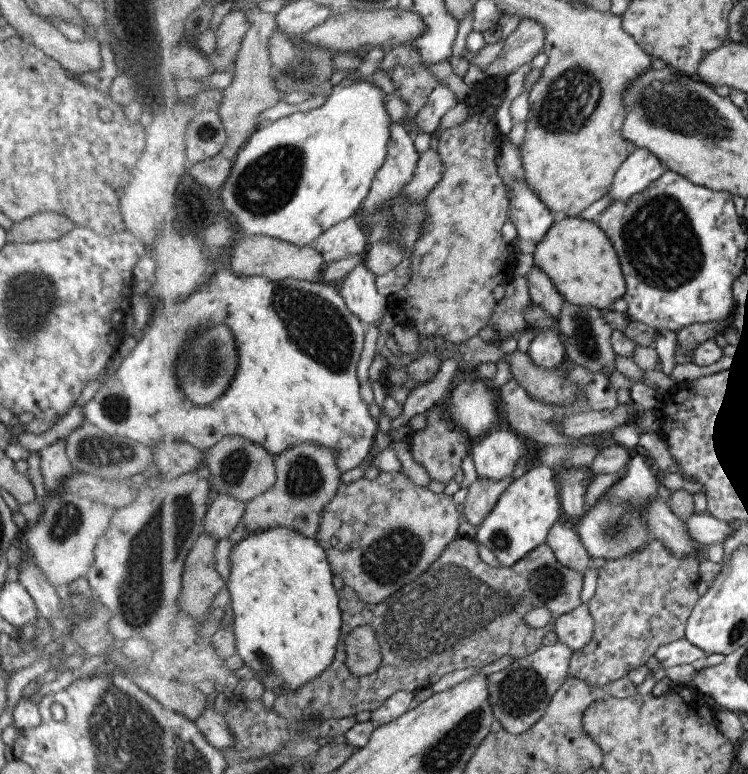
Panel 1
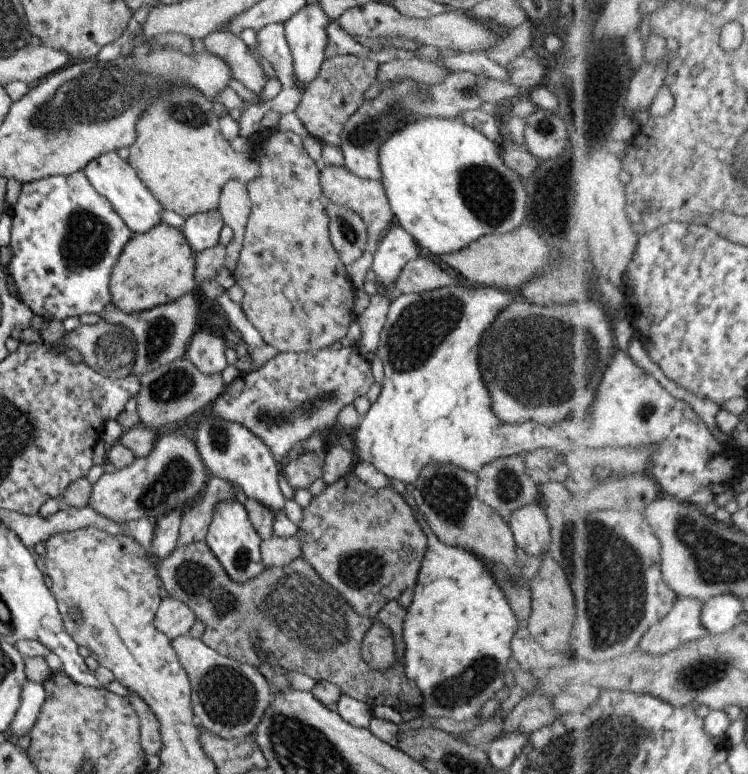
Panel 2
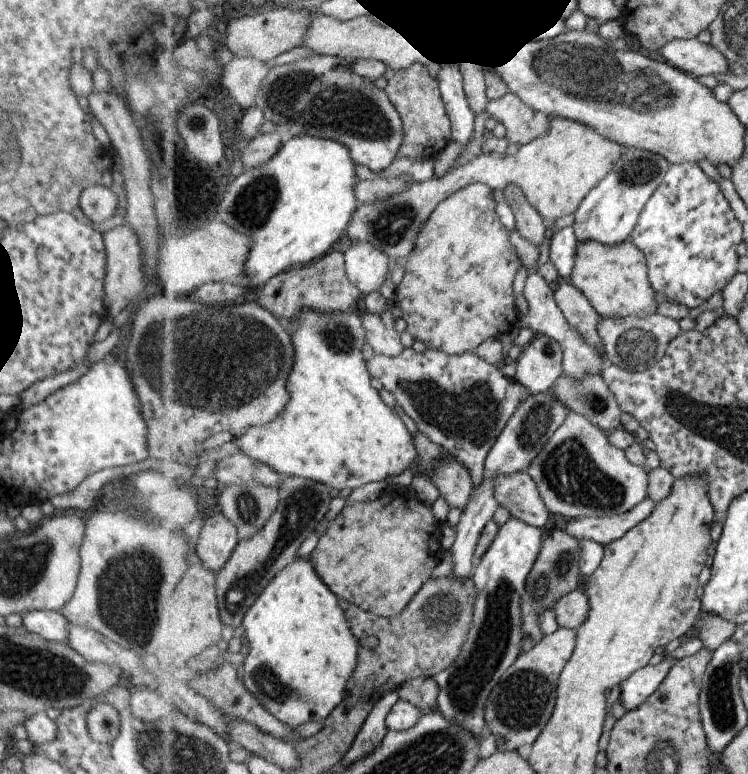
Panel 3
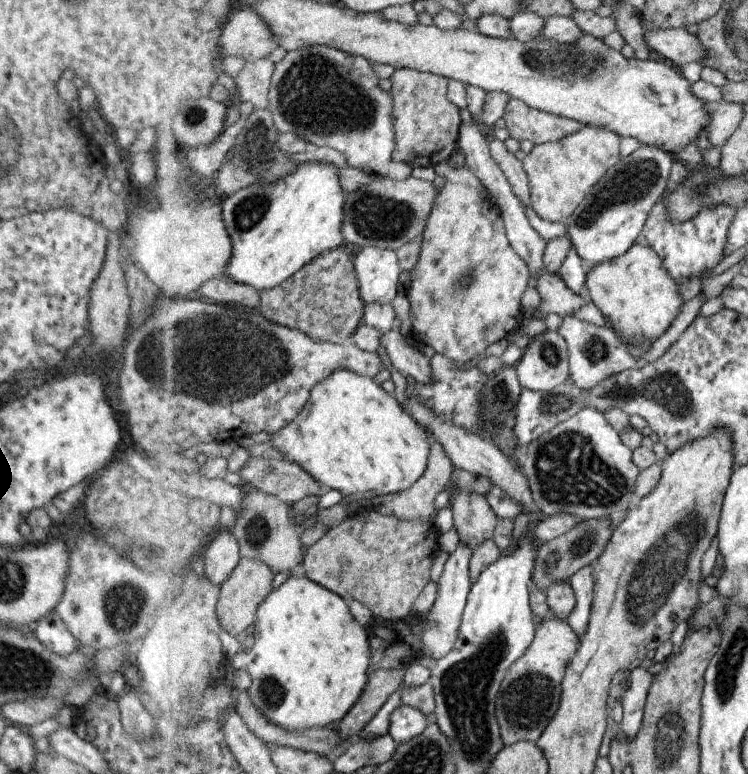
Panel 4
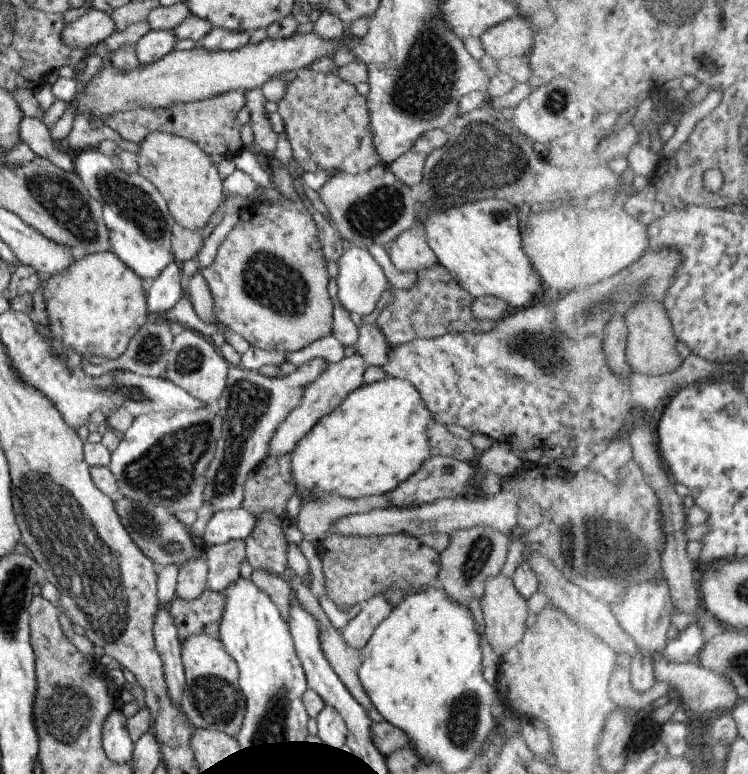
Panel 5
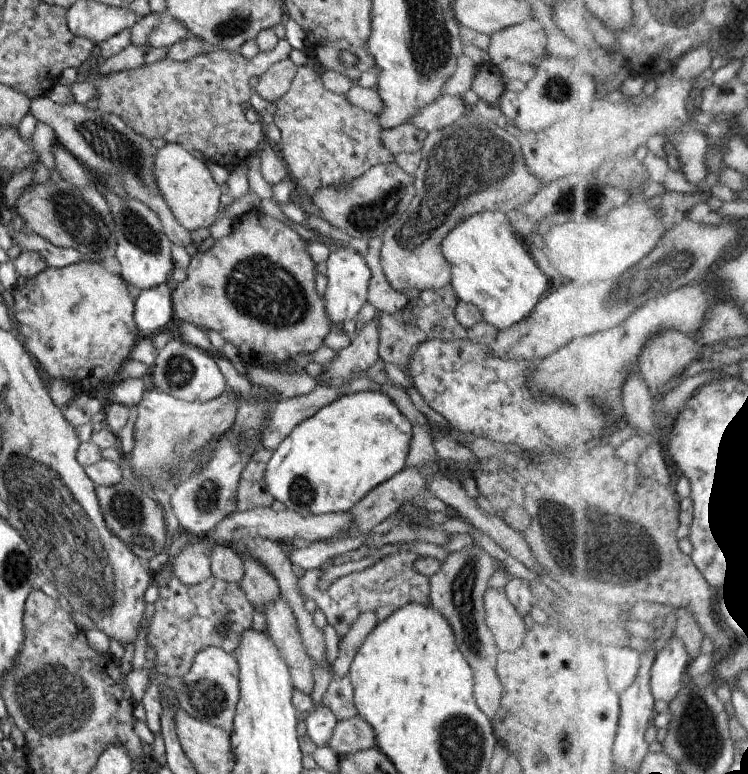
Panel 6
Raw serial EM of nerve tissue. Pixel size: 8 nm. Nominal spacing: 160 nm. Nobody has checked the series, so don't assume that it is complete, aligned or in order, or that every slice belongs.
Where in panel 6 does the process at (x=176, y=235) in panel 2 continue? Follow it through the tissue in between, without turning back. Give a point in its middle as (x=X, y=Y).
(x=78, y=322)

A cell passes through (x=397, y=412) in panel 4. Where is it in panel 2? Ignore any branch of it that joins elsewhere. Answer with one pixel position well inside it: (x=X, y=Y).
(x=433, y=408)

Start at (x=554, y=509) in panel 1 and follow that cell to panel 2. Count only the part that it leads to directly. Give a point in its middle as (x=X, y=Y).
(x=231, y=538)

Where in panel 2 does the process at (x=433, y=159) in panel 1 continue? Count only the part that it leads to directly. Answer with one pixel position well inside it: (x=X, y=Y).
(x=366, y=197)

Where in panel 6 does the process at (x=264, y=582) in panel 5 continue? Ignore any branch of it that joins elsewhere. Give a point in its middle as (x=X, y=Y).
(x=279, y=621)

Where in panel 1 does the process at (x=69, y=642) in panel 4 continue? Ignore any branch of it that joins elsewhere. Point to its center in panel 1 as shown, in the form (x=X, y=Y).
(x=13, y=604)

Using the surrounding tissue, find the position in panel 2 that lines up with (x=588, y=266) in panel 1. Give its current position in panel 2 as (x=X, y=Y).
(x=159, y=266)

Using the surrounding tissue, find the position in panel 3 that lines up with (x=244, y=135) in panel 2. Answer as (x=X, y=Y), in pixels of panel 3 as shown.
(x=503, y=135)

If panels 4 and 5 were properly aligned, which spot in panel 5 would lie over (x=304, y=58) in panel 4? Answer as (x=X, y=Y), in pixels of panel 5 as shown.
(x=443, y=58)

